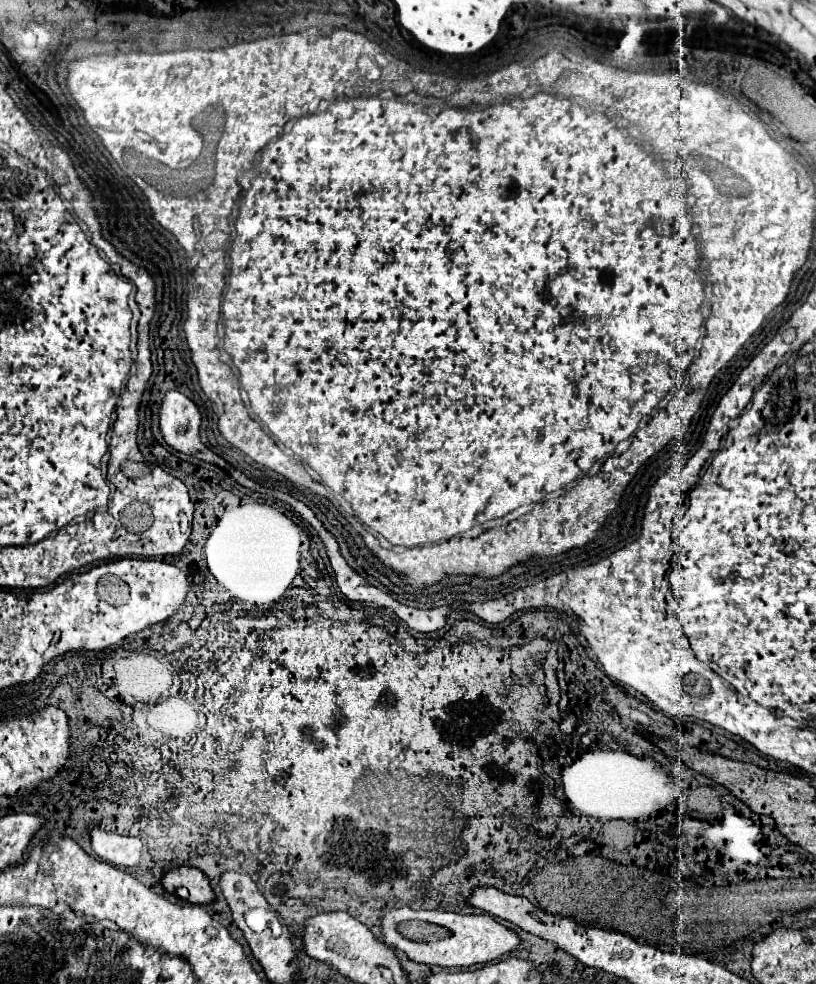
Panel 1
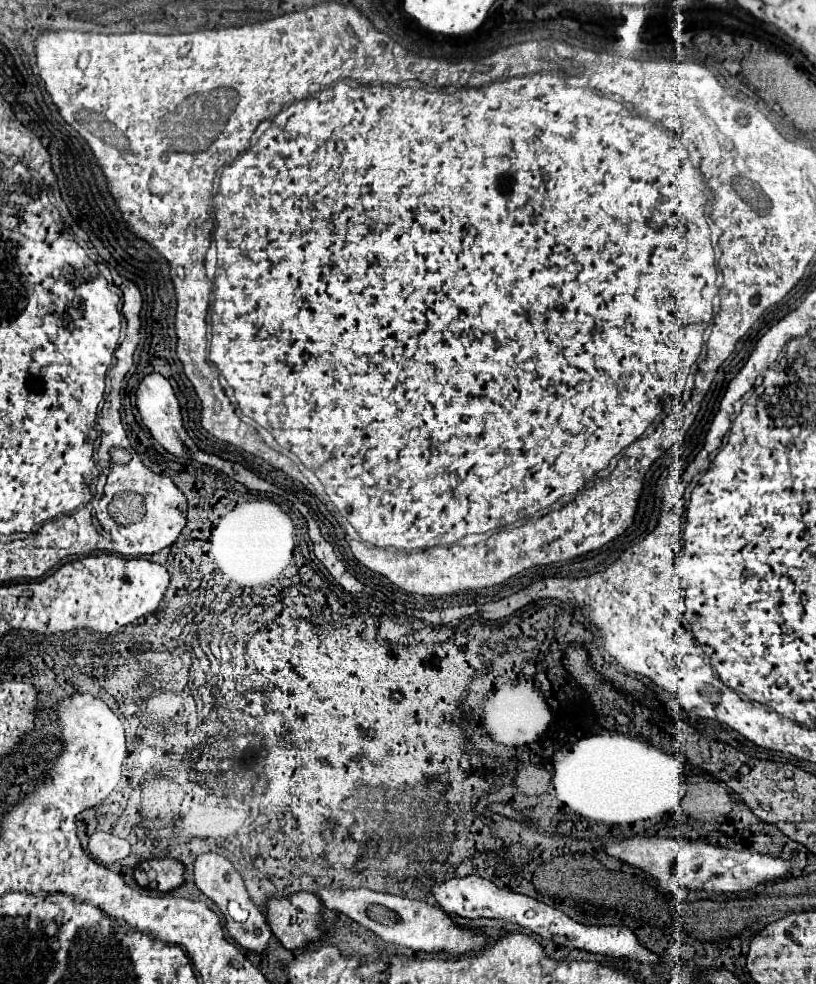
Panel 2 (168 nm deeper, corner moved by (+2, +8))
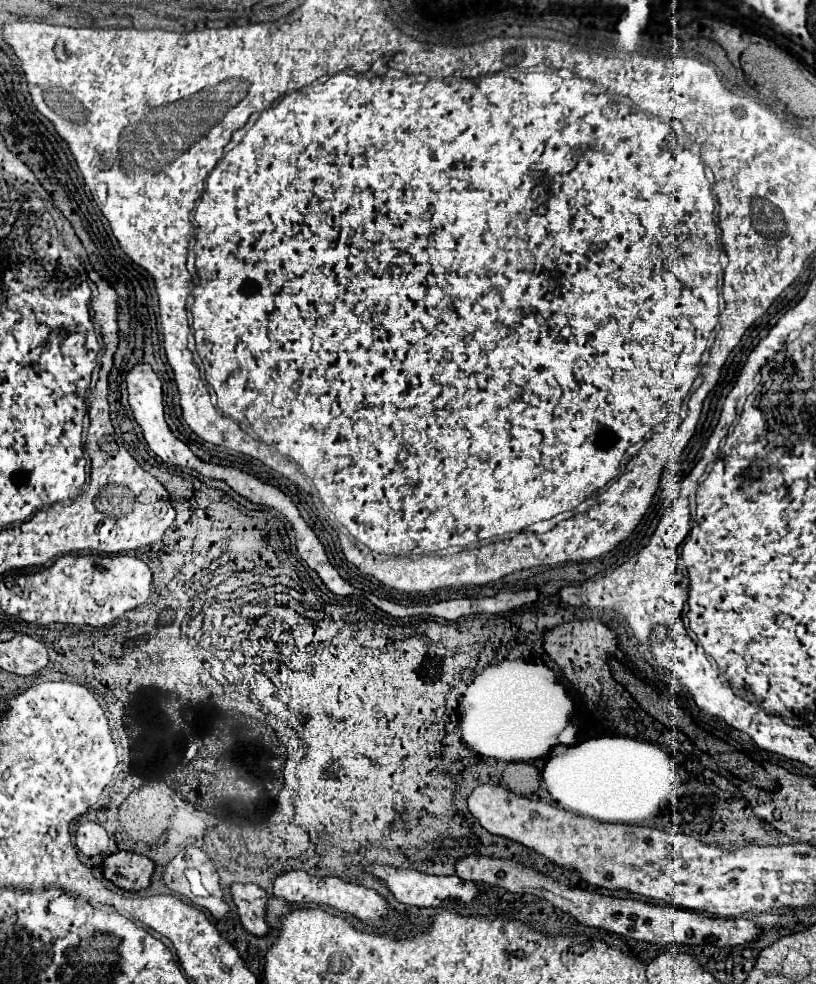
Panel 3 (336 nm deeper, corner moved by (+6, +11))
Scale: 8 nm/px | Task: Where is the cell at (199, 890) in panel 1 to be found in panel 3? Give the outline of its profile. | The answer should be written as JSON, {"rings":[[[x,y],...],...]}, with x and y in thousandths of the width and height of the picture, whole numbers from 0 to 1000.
{"rings":[[[140,866],[127,874],[127,890],[145,902],[169,907],[184,900],[191,878],[167,866]]]}

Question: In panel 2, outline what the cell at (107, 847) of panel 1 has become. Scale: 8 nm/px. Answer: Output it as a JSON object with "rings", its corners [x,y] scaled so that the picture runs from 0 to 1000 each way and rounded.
{"rings":[[[118,845],[108,855],[108,865],[118,875],[132,879],[132,877],[145,877],[152,871],[157,871],[159,857],[137,847]]]}

